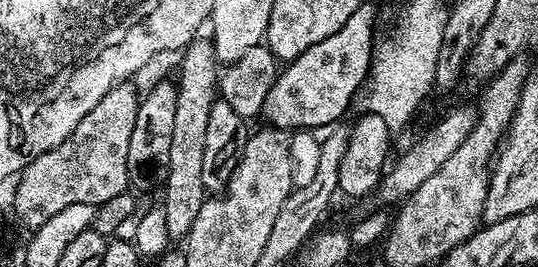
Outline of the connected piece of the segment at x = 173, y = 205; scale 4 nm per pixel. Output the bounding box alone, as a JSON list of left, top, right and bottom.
[160,35,220,239]

